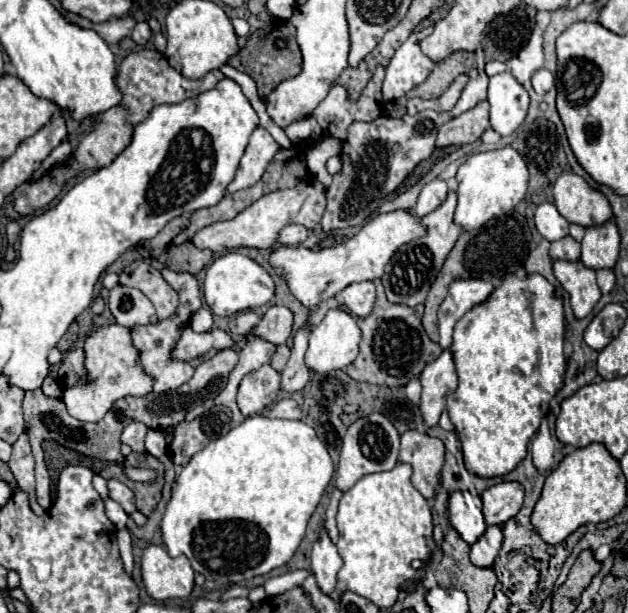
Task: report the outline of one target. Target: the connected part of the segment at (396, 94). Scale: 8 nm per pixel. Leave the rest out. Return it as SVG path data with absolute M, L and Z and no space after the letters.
M432 26L410 34L410 38L392 56L382 84L384 102L402 98L414 86L422 84L428 78L428 74L434 70L436 62L426 58L420 50L420 40L426 38L428 34L432 34Z

